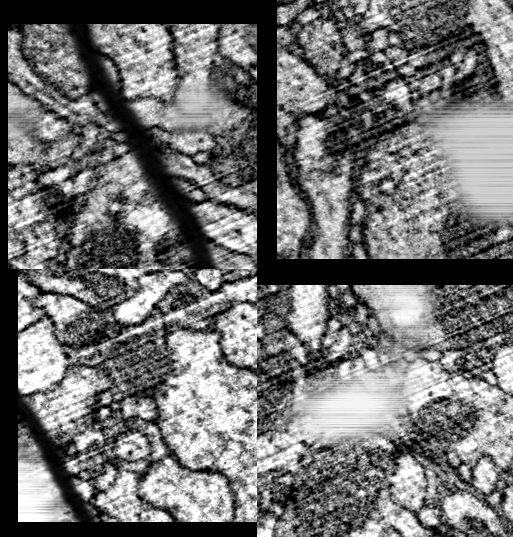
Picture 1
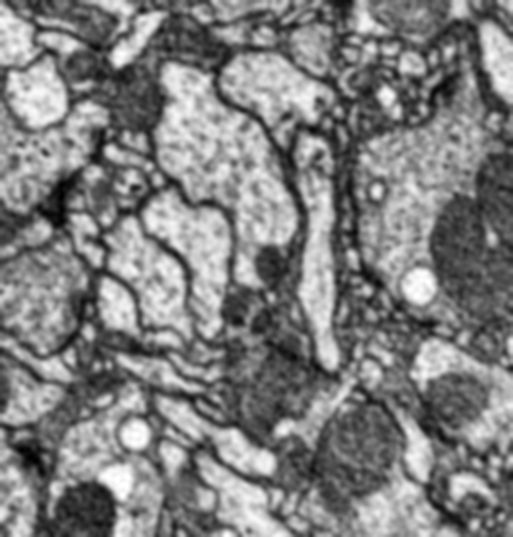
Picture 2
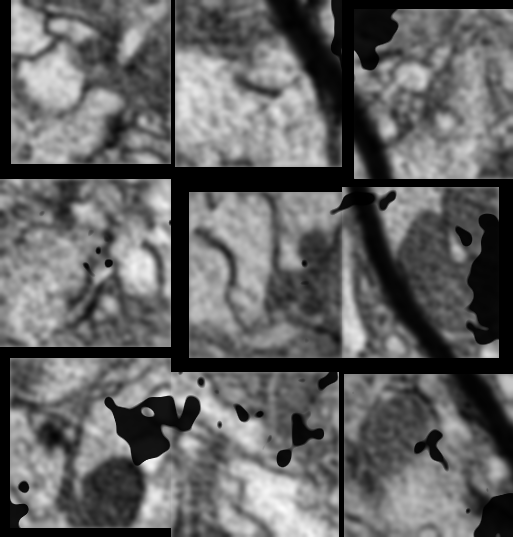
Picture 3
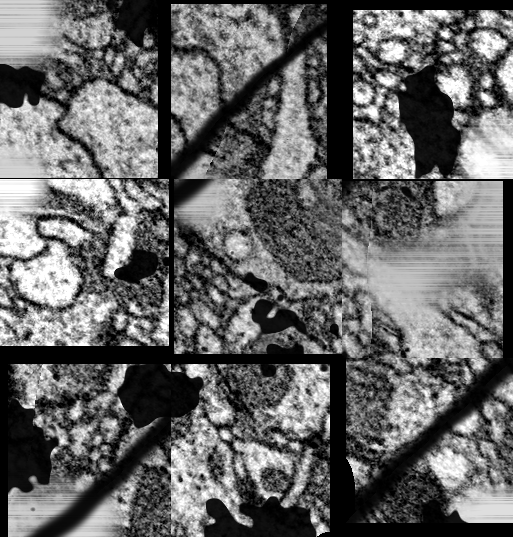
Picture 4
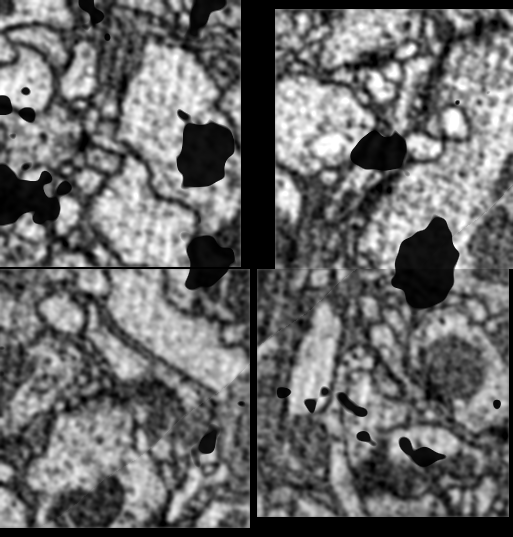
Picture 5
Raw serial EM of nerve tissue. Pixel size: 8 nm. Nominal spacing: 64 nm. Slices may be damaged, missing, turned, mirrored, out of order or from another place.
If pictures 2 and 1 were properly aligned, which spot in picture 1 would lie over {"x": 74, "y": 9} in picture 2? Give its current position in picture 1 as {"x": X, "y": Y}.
{"x": 76, "y": 271}

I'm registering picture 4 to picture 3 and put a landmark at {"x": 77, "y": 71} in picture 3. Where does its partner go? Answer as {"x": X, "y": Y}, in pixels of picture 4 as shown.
{"x": 69, "y": 276}

